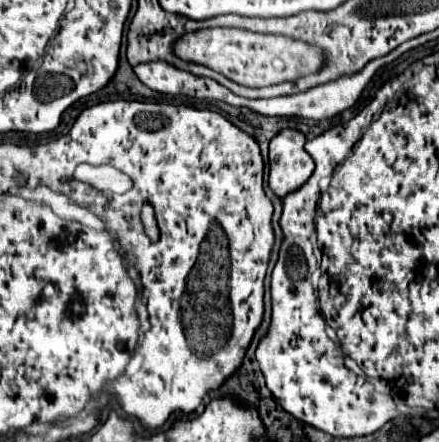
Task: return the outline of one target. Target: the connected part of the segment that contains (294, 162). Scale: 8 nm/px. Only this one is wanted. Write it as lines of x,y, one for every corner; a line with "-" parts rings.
284,129
270,139
270,187
278,197
286,197
308,181
314,169
312,157
304,149
304,133

